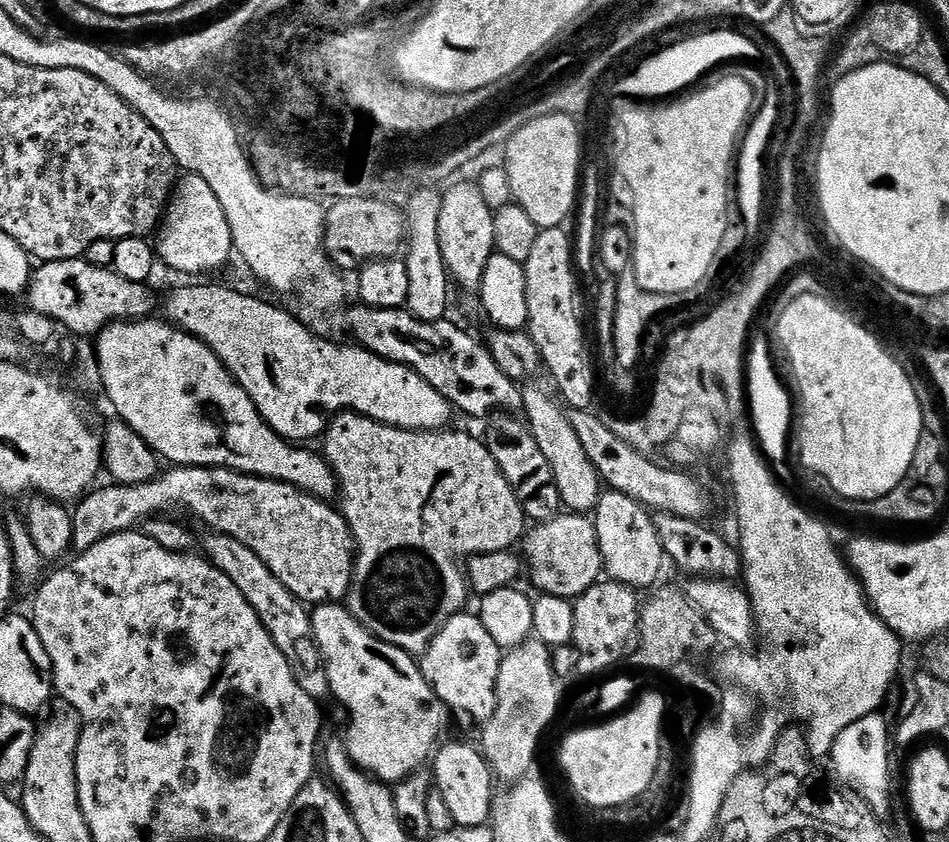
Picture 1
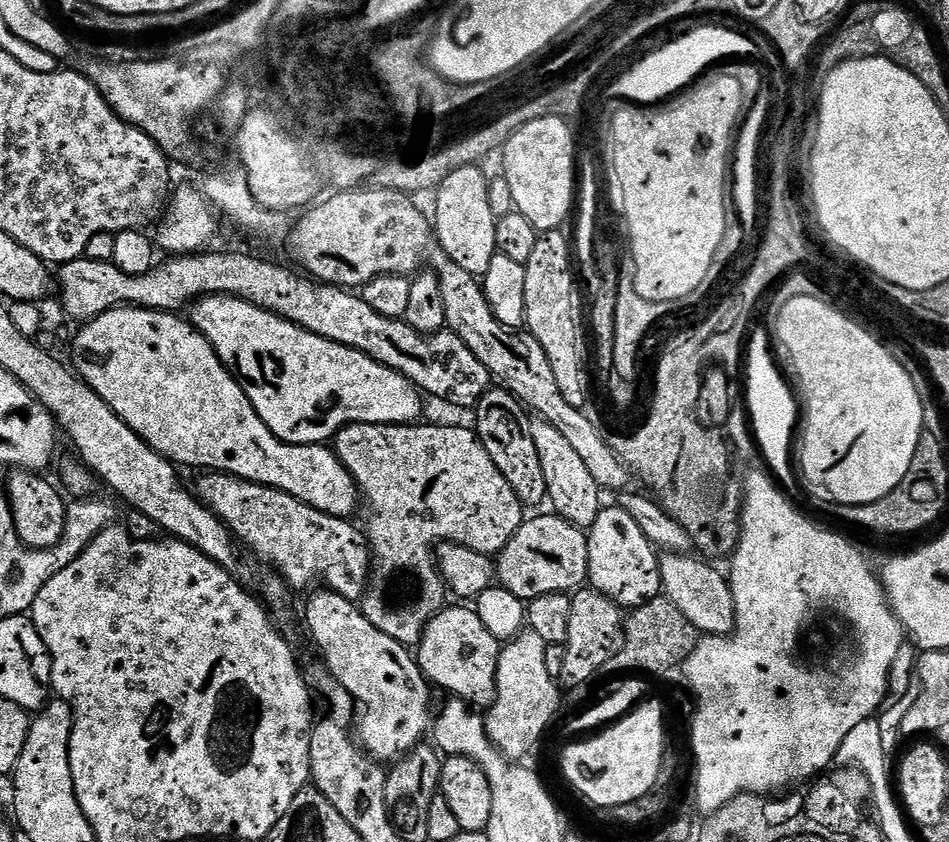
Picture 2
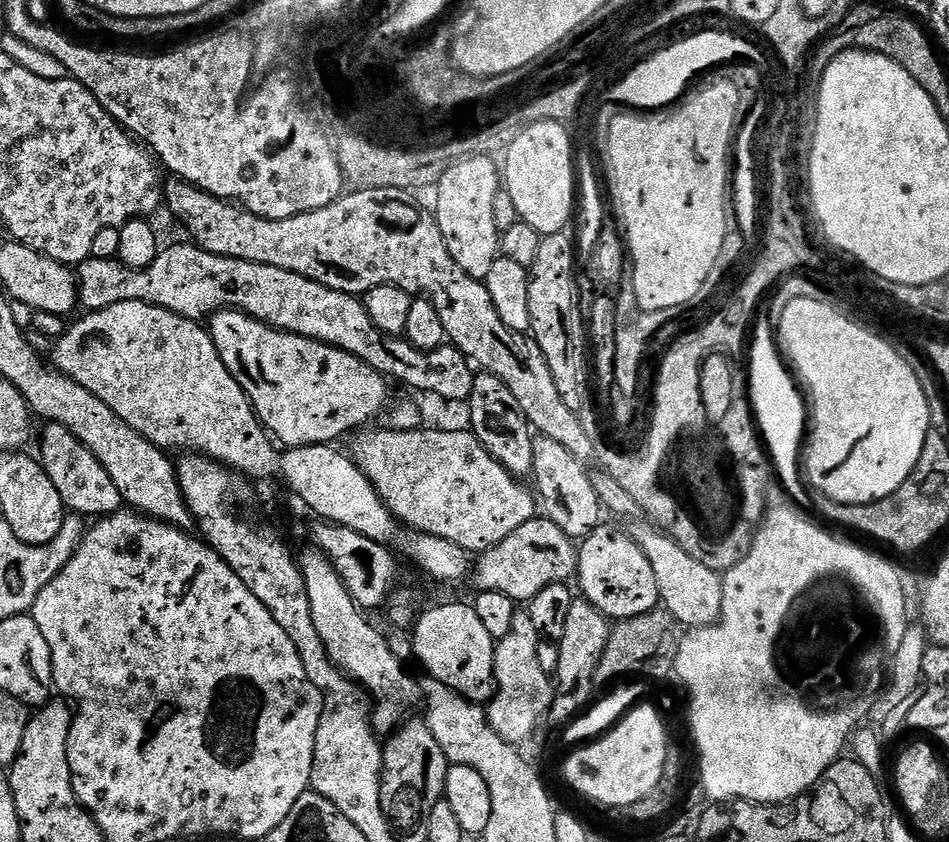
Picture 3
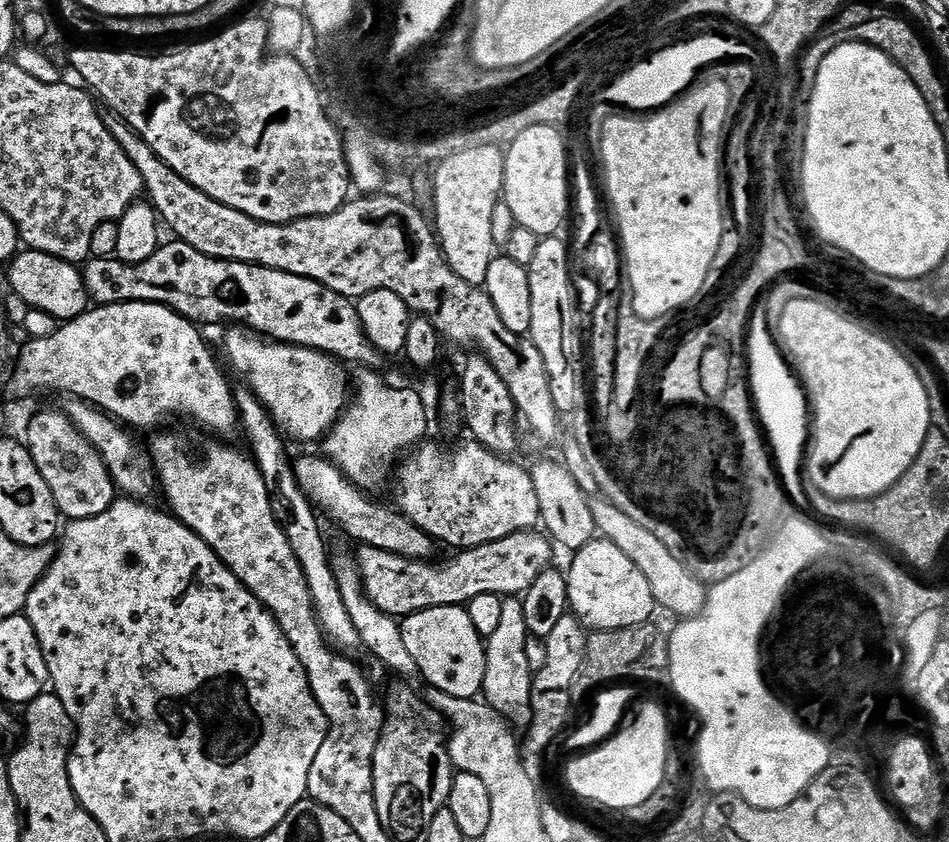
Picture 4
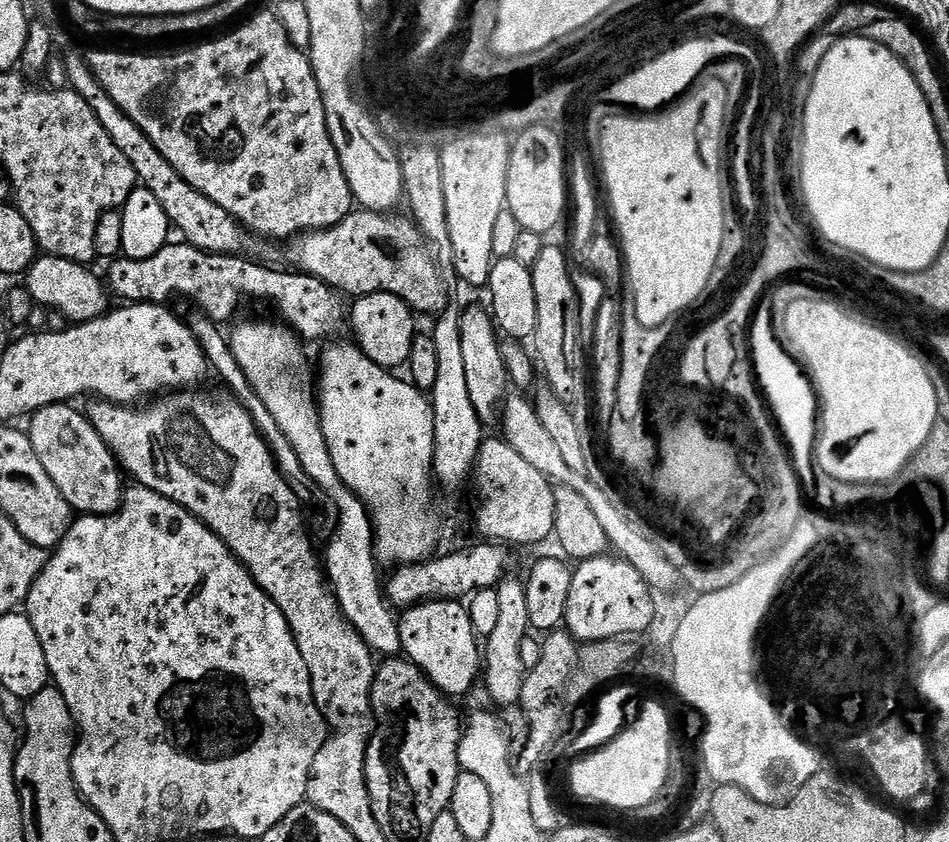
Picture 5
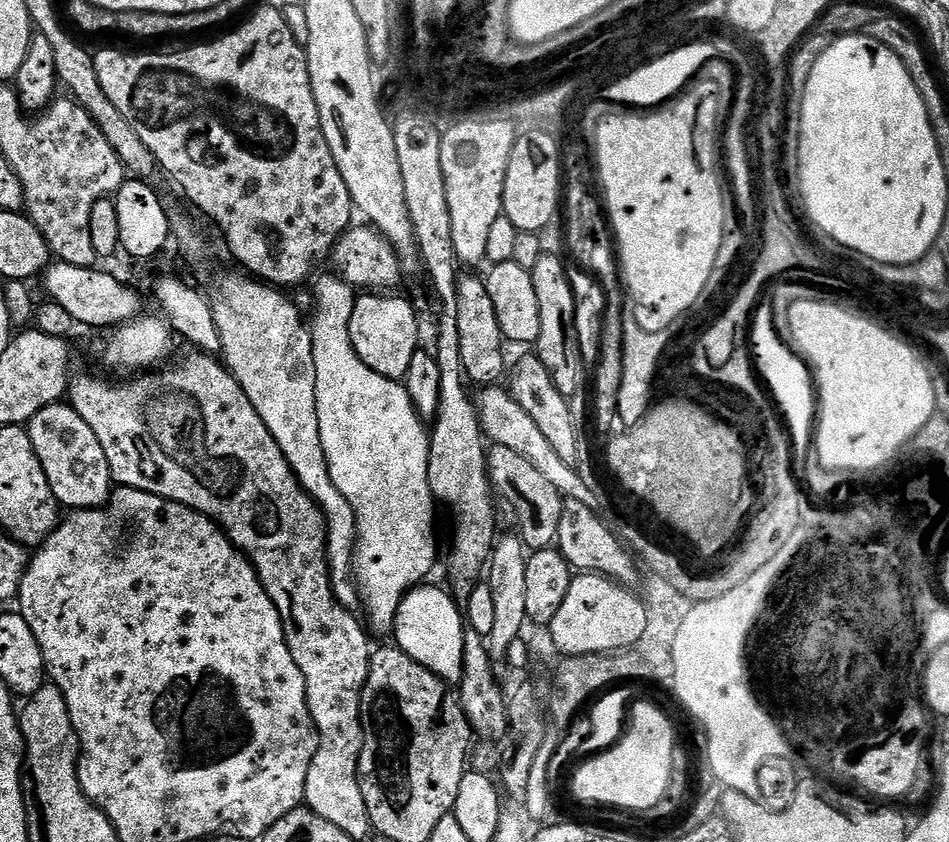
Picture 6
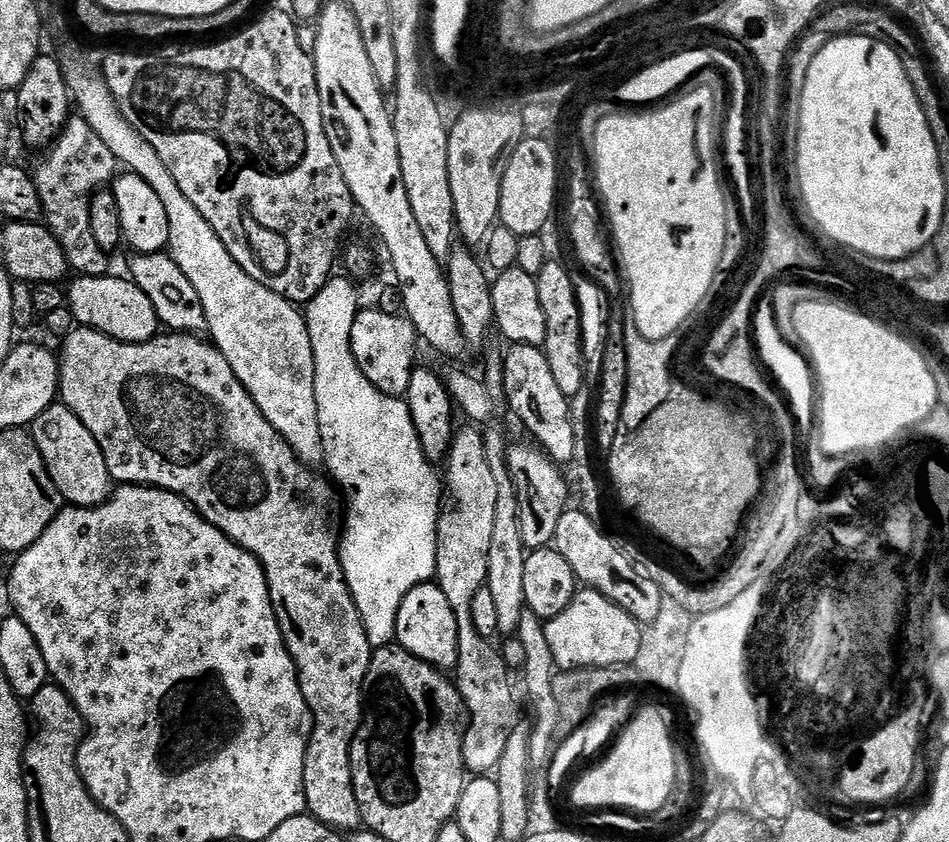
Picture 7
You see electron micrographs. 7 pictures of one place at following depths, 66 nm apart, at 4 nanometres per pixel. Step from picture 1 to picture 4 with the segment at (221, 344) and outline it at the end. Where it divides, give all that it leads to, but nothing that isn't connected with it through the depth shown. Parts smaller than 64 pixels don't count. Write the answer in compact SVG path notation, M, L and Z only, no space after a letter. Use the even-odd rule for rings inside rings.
M232 326L227 331L224 352L233 370L262 401L281 433L289 441L323 441L350 404L350 376L348 380L345 365L327 352L273 342L243 326Z

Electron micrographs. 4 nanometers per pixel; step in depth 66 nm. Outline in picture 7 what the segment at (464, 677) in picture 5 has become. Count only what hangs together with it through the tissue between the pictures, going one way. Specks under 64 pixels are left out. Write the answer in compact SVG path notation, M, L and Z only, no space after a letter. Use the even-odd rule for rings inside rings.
M419 584L406 594L406 598L402 598L395 643L422 662L441 670L455 669L458 662L458 622L454 618L454 610L450 610L450 602L446 602L446 594L442 594L437 584Z

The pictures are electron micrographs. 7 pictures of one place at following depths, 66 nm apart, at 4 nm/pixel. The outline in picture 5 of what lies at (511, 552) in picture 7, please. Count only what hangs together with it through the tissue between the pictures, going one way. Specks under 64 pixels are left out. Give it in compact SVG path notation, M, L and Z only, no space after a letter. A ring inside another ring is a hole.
M505 578L496 585L495 590L498 594L499 617L494 634L487 636L482 648L482 684L488 687L488 696L494 703L515 705L520 699L526 671L520 648L524 636L530 632L530 613L526 611L526 590L519 579Z

